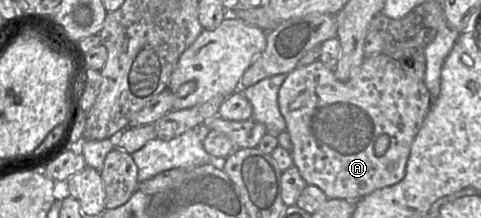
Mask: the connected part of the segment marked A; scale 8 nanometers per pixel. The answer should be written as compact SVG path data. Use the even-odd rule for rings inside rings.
M382 52L377 55L366 56L360 67L358 67L356 74L347 81L338 80L334 75L334 71L327 68L319 59L307 66L297 66L287 75L282 83L278 92L278 104L286 122L286 131L289 133L293 145L291 151L293 165L298 168L306 184L319 187L328 199L338 198L356 201L375 190L395 185L404 178L411 145L430 110L432 97L423 80L409 76L397 60ZM383 134L389 136L389 146L382 155L377 155L374 145L377 138Z

